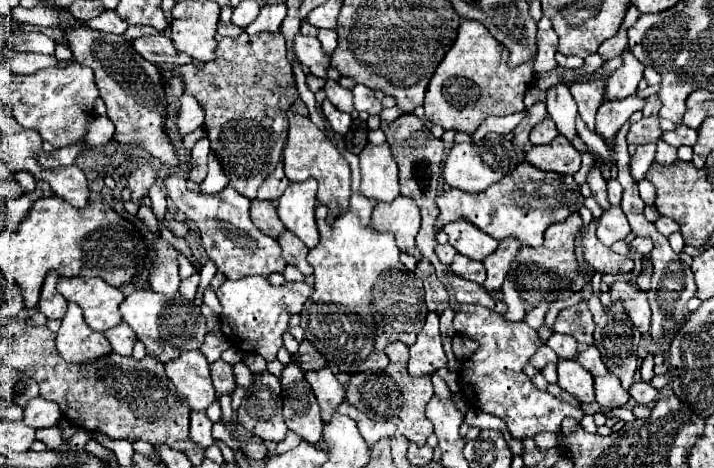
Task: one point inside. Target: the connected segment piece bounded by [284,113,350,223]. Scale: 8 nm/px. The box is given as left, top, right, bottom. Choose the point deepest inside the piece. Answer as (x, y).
(308, 152)

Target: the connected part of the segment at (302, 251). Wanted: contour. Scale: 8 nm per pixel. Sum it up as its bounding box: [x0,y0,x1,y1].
[278,231,312,275]

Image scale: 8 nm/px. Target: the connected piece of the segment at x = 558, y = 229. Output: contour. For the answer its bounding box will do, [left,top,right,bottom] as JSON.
[516,215,594,291]

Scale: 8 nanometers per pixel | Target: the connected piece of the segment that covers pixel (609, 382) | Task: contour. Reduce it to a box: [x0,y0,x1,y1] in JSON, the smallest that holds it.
[594,375,630,409]

